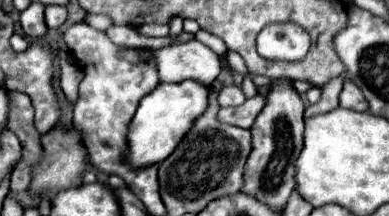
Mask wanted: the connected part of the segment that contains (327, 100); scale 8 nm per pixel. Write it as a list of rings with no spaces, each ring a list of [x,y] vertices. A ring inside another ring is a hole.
[[[334,77],[334,81],[328,81],[322,89],[322,99],[320,103],[316,105],[310,105],[304,113],[304,117],[312,117],[314,113],[328,113],[332,109],[338,107],[338,95],[340,95],[340,89],[342,89],[342,83],[344,83],[344,77]]]

